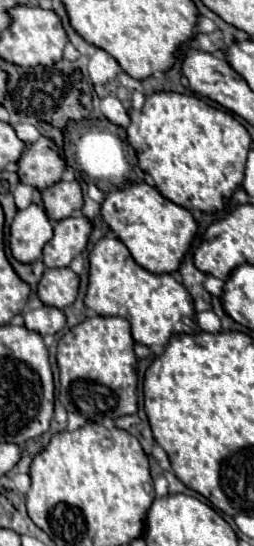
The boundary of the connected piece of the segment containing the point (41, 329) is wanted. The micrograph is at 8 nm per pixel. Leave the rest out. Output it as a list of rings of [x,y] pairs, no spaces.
[[[47,305],[27,311],[23,319],[25,319],[25,327],[39,335],[55,335],[65,325],[63,311],[55,307],[47,307]]]

